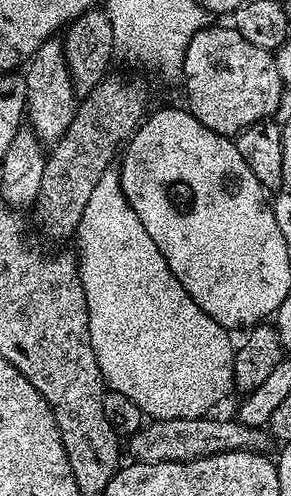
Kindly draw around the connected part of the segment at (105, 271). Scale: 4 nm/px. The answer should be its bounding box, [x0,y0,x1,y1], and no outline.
[75,168,235,420]

